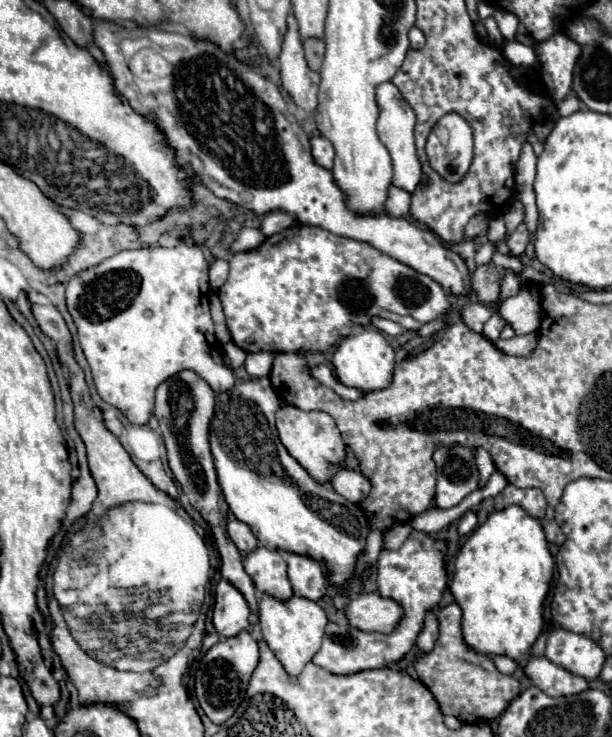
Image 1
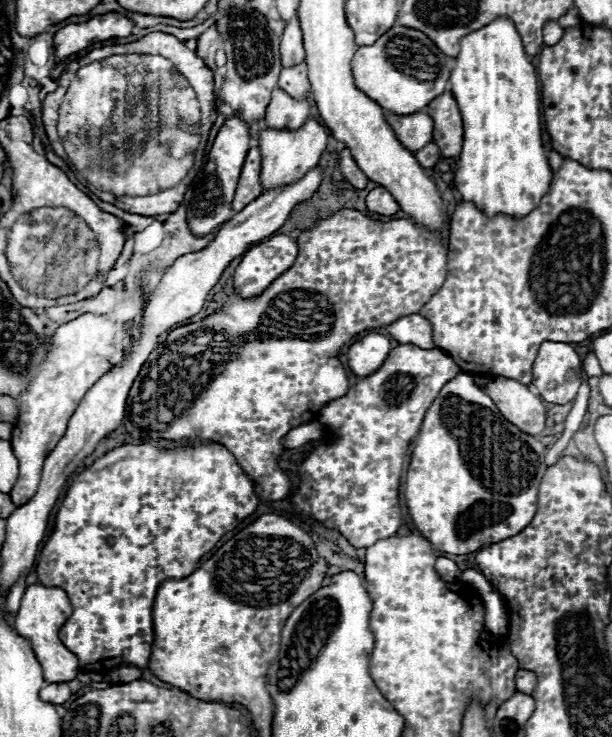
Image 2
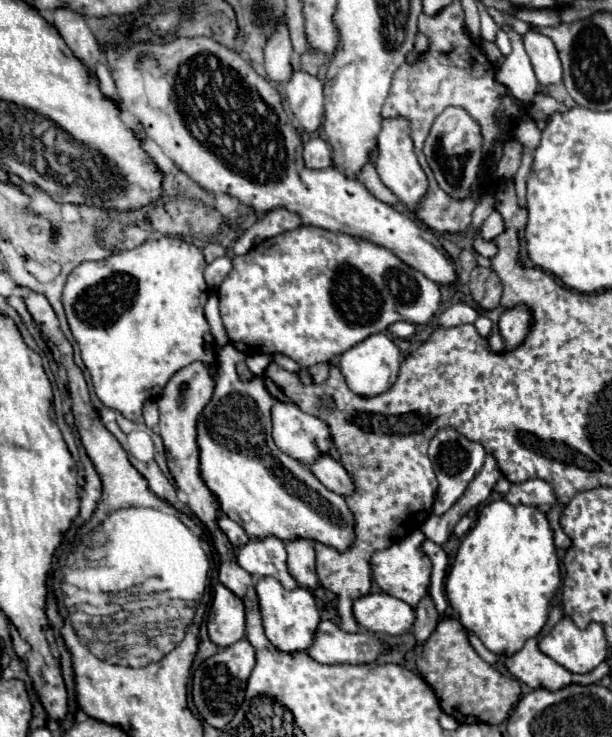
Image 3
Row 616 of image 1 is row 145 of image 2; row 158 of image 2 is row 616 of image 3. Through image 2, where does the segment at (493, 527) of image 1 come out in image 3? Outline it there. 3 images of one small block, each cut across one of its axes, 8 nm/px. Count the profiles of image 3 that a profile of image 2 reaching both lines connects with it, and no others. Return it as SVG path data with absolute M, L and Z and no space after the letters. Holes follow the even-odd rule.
M496 500L482 508L476 524L462 540L446 578L446 596L450 606L458 612L460 624L466 630L472 630L490 652L498 656L512 656L528 638L540 634L548 618L548 604L556 596L560 584L562 578L554 546L554 532L546 520L546 514L536 506L512 506L506 500Z

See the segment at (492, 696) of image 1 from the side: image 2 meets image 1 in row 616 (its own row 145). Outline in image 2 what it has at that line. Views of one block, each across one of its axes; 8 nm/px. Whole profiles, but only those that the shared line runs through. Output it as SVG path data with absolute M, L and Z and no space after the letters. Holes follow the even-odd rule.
M450 92L440 94L426 106L426 112L434 118L434 142L444 158L456 158L462 150L462 118L458 104Z

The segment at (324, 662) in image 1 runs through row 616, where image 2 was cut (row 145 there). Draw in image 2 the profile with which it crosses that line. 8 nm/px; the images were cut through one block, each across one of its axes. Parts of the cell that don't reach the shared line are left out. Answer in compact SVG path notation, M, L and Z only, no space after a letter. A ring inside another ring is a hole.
M384 112L384 116L400 144L410 152L418 152L420 148L424 148L424 144L432 142L432 118L426 112L416 112L410 116Z

